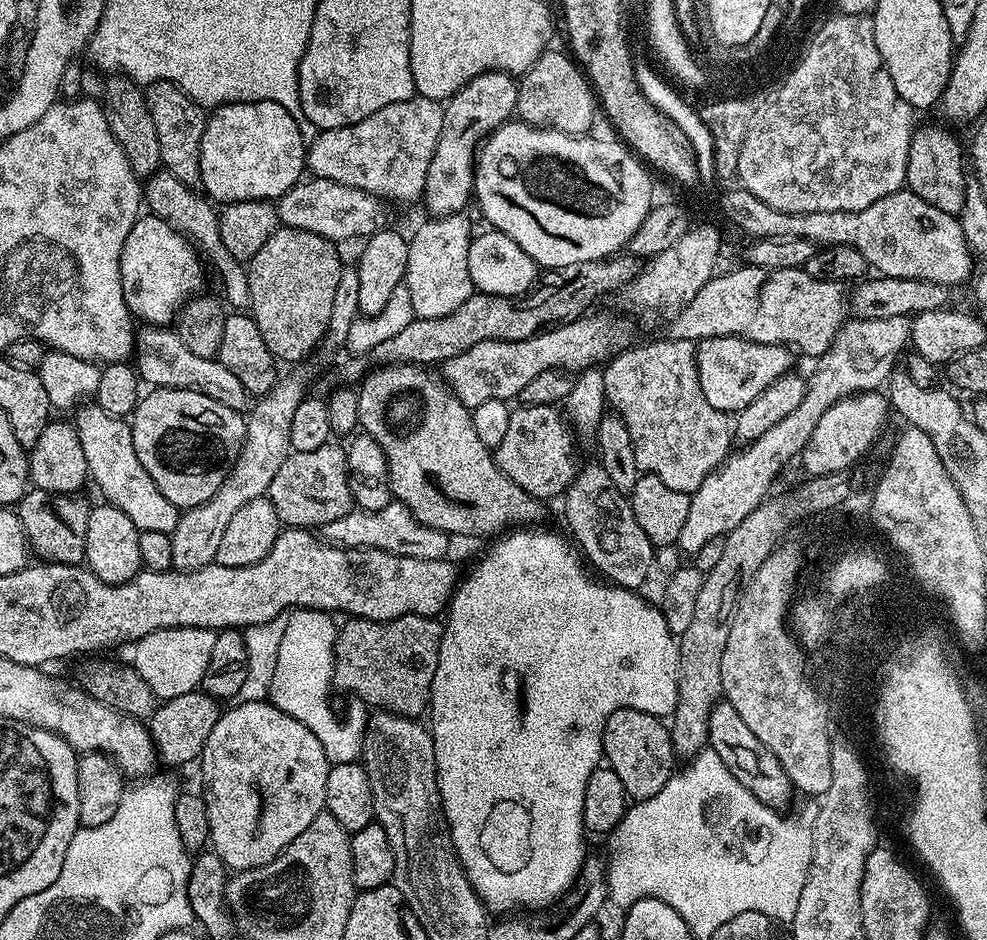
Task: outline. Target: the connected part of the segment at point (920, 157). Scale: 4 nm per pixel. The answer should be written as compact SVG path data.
M924 124L921 128L919 125L913 131L908 155L907 191L918 194L922 202L930 202L930 206L938 206L938 210L956 216L962 210L964 187L969 179L965 145L963 148L946 129L935 128L932 124Z

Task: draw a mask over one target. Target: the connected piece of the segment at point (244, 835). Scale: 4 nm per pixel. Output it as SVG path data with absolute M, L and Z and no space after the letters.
M267 699L233 703L228 712L221 711L214 730L210 730L210 738L206 738L206 746L200 751L198 765L204 775L202 795L206 806L206 818L210 822L208 839L211 847L220 855L222 862L229 869L243 870L257 868L273 860L280 851L314 818L325 811L326 778L330 767L326 758L326 750L322 750L322 742L298 722L298 718L290 718L282 710L278 710Z

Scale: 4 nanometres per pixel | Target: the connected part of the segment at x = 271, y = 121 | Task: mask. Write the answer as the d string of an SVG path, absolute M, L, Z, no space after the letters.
M237 100L235 104L221 104L205 119L200 143L200 184L217 205L247 200L275 201L301 183L305 172L306 141L286 106L265 100Z

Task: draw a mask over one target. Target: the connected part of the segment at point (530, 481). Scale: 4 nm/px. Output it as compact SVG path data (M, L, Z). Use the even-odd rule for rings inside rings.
M520 404L513 407L508 414L506 434L502 434L494 449L498 470L522 486L526 494L541 502L548 502L551 496L563 497L578 471L576 448L572 445L573 433L565 417L561 413L560 417L556 411L550 404Z

